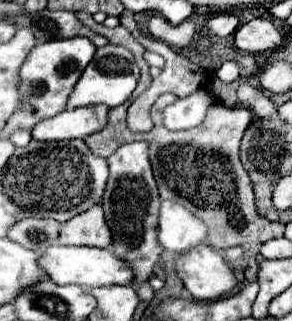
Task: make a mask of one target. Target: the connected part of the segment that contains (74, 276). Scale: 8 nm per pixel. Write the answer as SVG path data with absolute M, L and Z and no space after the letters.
M53 243L43 257L39 259L41 267L49 273L49 277L57 285L81 285L87 289L103 287L103 285L133 285L133 271L129 263L121 261L109 249L95 249L95 247L63 247Z

